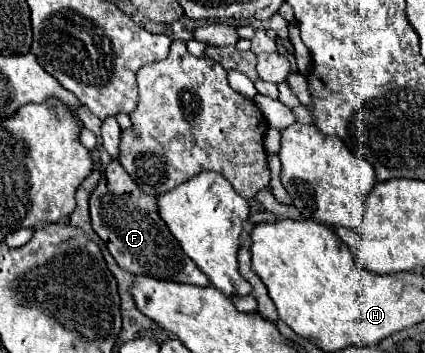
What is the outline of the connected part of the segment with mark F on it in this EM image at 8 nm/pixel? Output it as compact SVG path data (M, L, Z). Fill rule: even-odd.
M110 162L104 180L100 180L90 194L90 216L94 232L106 242L106 248L118 266L126 272L134 276L152 276L158 280L186 282L196 286L210 284L204 272L182 252L182 248L178 248L174 236L170 236L170 230L158 212L156 198L144 194L120 164Z

